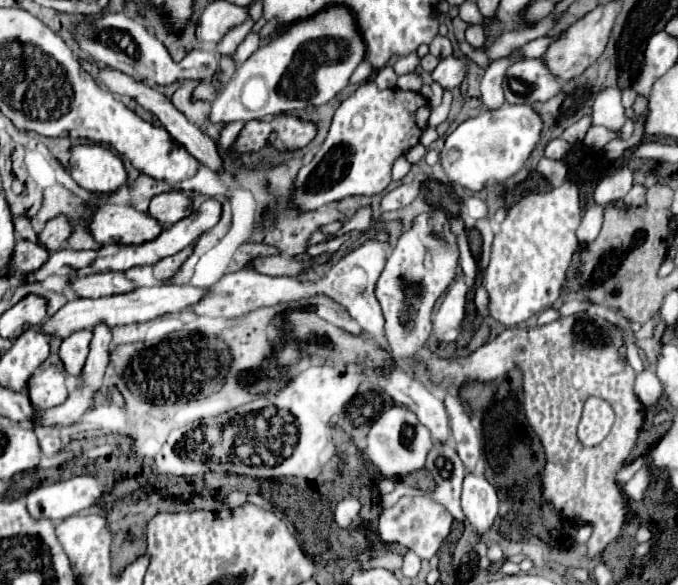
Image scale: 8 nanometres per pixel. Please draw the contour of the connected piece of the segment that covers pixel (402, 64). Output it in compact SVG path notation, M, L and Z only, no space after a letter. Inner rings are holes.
M413 52L413 54L407 54L407 56L399 58L399 60L395 62L393 70L395 70L397 76L403 76L403 74L411 74L411 72L415 72L417 64L419 64L419 58L417 58L417 54Z

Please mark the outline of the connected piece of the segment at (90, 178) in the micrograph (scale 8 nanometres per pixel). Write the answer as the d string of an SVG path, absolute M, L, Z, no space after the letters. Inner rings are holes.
M99 144L71 148L71 176L81 188L93 194L111 194L127 184L123 160Z

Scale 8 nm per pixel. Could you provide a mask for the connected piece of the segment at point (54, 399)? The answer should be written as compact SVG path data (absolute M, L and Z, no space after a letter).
M57 366L37 370L27 382L27 394L35 408L53 408L63 404L69 394L65 372L61 372Z

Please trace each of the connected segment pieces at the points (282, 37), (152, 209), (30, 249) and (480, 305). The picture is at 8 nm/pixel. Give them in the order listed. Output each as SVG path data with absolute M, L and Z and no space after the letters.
M331 6L313 18L289 26L273 42L261 46L247 62L243 62L217 100L213 100L209 120L213 124L227 124L233 120L249 122L255 118L327 104L347 86L349 76L363 56L365 44L355 28L351 12L345 6Z
M165 192L151 198L147 214L157 218L163 226L171 226L173 222L179 222L181 218L189 216L193 210L191 200L183 192Z
M21 240L15 244L13 250L13 272L33 272L37 270L45 260L49 258L49 252L41 248L35 242Z
M483 286L475 288L475 306L477 306L479 314L487 316L487 292L485 292Z

